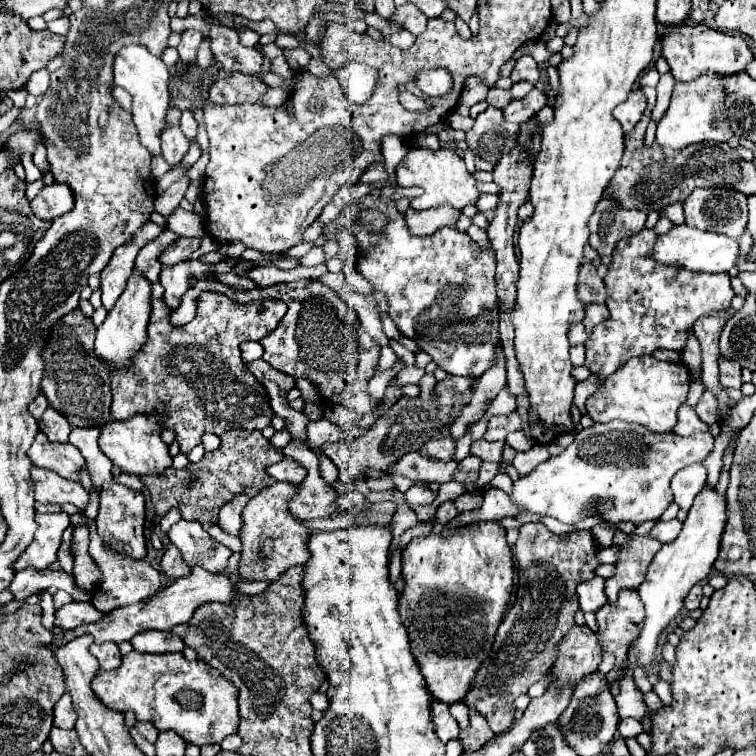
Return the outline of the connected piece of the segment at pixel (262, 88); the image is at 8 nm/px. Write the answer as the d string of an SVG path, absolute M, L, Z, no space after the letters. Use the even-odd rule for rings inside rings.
M233 73L231 77L219 79L211 91L209 101L213 105L237 105L237 103L259 103L261 95L265 95L267 85L253 77L243 73Z

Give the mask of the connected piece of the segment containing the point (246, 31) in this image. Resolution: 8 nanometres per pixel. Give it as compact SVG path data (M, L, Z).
M241 27L238 29L240 43L245 47L255 47L259 43L259 33L253 31L249 27Z

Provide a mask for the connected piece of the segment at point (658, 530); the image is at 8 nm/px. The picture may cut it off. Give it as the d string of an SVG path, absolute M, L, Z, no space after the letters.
M671 519L671 521L659 521L653 529L651 529L651 537L659 539L661 543L671 543L675 541L675 537L679 535L681 531L681 523L677 519Z

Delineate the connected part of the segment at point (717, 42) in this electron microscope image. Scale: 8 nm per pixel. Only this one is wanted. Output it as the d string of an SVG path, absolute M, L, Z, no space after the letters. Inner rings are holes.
M703 23L667 27L661 39L661 55L669 63L671 73L677 81L693 81L703 71L717 71L717 73L733 75L733 73L745 71L745 65L753 59L753 53L741 35L727 35L723 31L709 29Z

